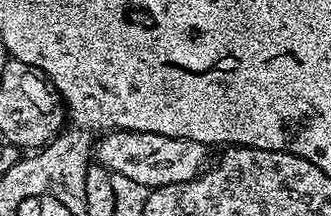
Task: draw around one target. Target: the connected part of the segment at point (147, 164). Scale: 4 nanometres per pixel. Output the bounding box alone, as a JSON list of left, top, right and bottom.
[94,130,209,188]

